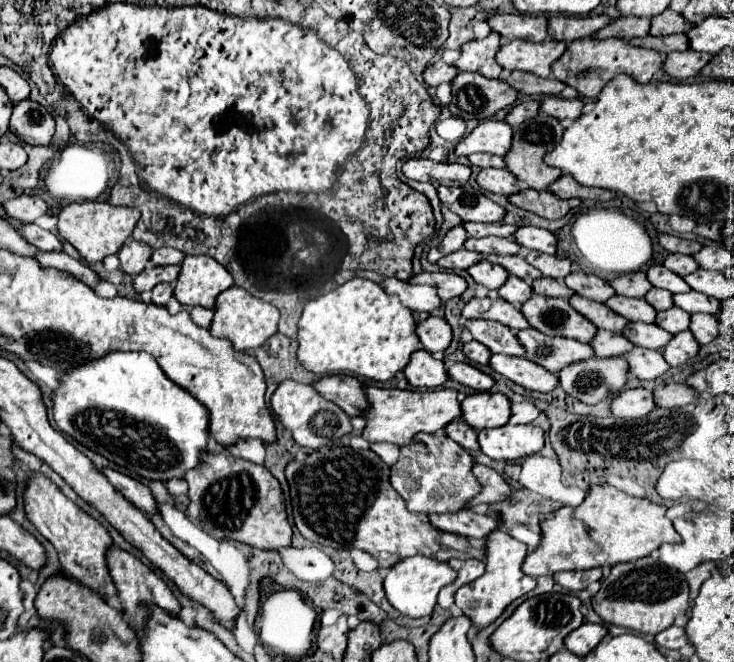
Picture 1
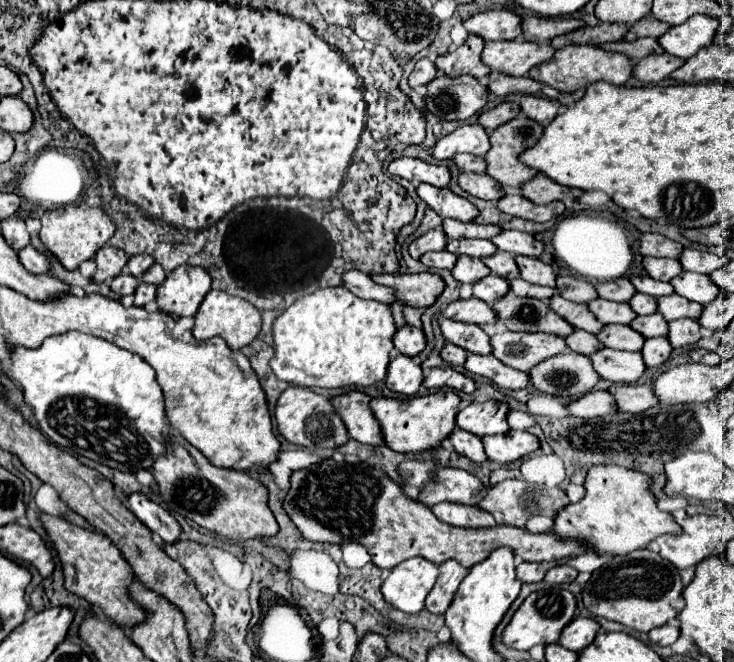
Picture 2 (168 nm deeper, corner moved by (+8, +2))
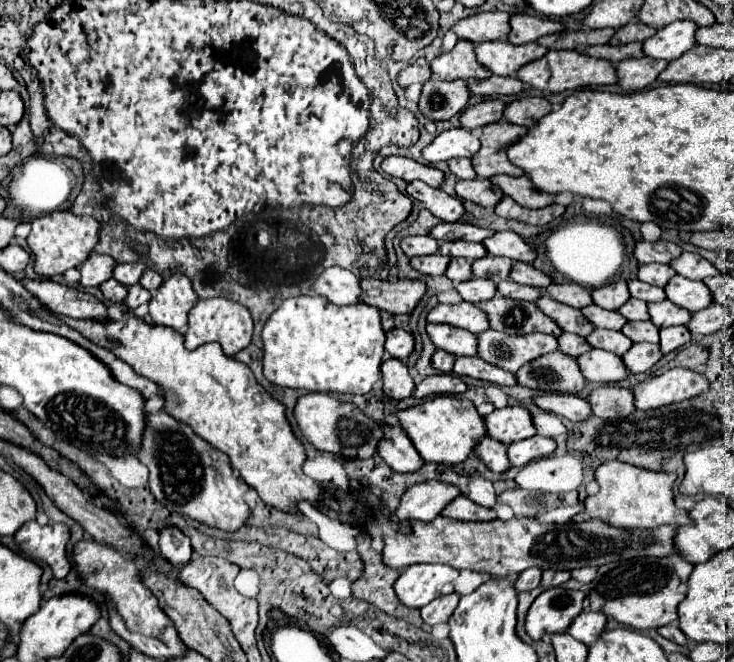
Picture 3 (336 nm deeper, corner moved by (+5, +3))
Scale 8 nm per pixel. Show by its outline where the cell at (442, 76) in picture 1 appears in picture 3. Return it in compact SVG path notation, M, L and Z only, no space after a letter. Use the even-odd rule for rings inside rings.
M419 57L415 63L411 63L407 69L403 69L397 77L401 87L409 87L413 83L427 83L431 79L431 69L425 57Z

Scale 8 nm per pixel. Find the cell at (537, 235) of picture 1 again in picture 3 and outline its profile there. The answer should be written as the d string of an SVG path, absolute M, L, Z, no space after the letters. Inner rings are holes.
M499 231L493 237L485 239L483 245L487 245L487 251L497 257L509 257L513 261L525 261L525 263L531 263L535 259L535 251L531 249L531 245L527 245L513 231Z

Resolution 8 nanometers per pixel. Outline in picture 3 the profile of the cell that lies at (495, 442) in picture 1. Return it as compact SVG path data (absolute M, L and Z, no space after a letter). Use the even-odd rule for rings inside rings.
M533 435L529 439L521 439L517 443L511 443L507 447L507 457L509 457L511 467L523 467L533 459L551 455L553 451L555 451L555 441L553 439Z

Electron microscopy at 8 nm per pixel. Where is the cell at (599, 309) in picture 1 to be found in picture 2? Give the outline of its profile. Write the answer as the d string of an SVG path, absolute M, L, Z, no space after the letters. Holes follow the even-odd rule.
M558 294L548 300L548 306L552 306L552 310L558 316L562 316L568 324L572 324L574 328L586 330L590 334L596 334L596 332L602 330L602 324L592 316L588 306L582 306L582 304L576 304L576 302L568 302L568 300L564 300Z

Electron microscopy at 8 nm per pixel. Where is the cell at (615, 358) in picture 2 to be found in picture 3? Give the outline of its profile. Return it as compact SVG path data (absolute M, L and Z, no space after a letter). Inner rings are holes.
M591 349L579 357L579 367L587 381L593 383L617 383L627 379L629 369L623 363L623 357L605 351L605 349Z

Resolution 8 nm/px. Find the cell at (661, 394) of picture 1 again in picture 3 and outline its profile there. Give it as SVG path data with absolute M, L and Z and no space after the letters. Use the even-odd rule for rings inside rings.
M603 385L589 395L589 403L593 407L593 415L603 419L627 417L635 411L635 397L631 389L623 389L617 385Z

